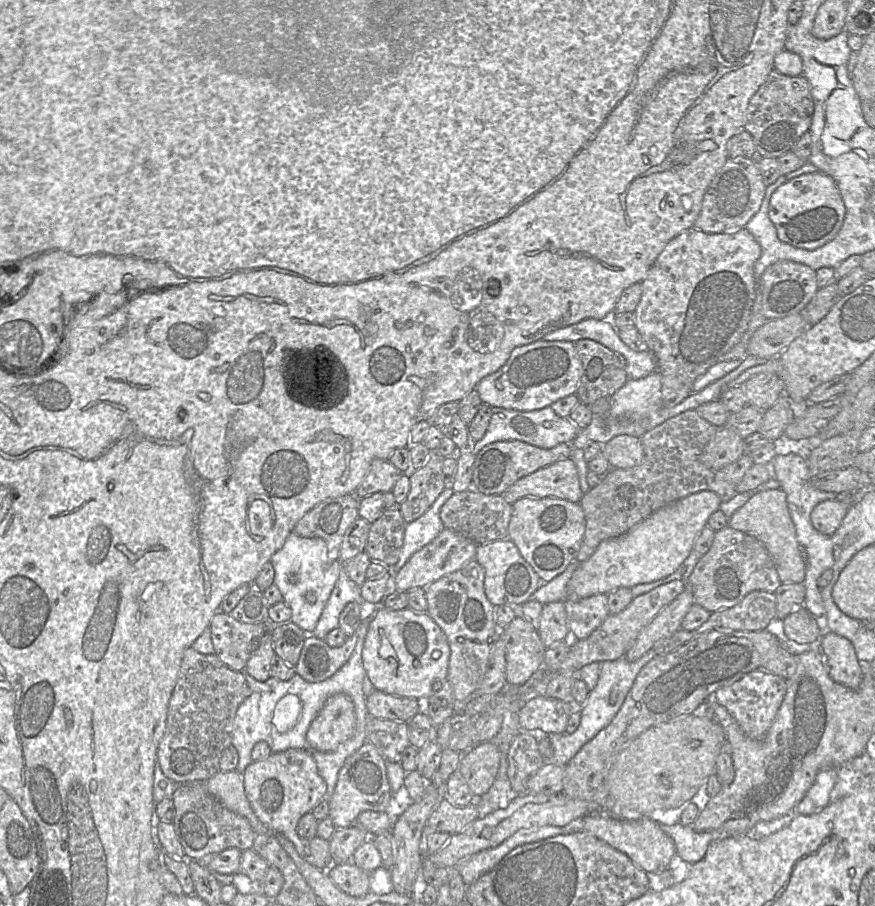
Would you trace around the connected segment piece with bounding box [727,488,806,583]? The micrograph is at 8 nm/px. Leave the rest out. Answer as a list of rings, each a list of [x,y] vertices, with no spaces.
[[[781,488],[756,491],[742,507],[734,512],[727,525],[754,536],[764,544],[775,563],[782,583],[804,582],[806,560],[789,514],[786,493]]]

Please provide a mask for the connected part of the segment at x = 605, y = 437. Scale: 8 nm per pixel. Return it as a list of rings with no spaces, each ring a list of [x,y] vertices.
[[[746,355],[736,369],[726,374],[724,377],[712,382],[704,389],[695,393],[691,393],[679,404],[670,408],[661,406],[662,375],[657,370],[640,379],[628,379],[621,388],[619,388],[612,396],[610,396],[610,410],[607,417],[603,418],[600,415],[593,413],[590,424],[583,429],[579,429],[577,436],[570,443],[571,447],[574,450],[583,450],[583,448],[592,441],[599,442],[603,445],[613,437],[620,434],[626,434],[640,438],[644,433],[650,431],[671,417],[674,417],[687,410],[695,410],[695,408],[705,402],[719,399],[721,393],[726,388],[728,388],[730,383],[742,372],[752,366],[762,365],[767,362],[768,359]]]

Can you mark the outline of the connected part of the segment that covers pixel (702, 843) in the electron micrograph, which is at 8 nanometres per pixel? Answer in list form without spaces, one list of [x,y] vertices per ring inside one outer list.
[[[680,822],[675,825],[660,824],[660,826],[672,838],[676,854],[692,864],[705,856],[707,848],[713,840],[711,832],[697,832]]]

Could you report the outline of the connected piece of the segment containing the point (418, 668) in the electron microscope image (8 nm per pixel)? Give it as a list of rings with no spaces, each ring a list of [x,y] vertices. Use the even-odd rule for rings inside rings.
[[[381,608],[372,619],[362,649],[362,662],[366,677],[375,690],[383,693],[427,700],[433,693],[436,681],[447,680],[450,647],[444,632],[427,613],[406,608],[399,611]],[[383,638],[394,648],[397,659],[383,658],[379,650]]]

